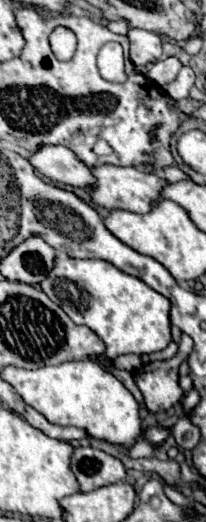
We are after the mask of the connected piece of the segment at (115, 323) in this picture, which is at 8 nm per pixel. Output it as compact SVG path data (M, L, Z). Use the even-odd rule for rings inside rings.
M60 252L54 260L54 268L40 282L40 288L76 324L88 326L104 342L108 360L114 360L116 356L122 356L122 354L142 356L142 354L160 352L172 340L172 336L170 336L170 316L168 316L170 302L162 294L158 294L156 290L146 286L140 278L118 270L114 264L110 264L106 260L76 260L76 258L68 258L66 254Z

